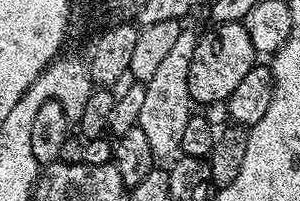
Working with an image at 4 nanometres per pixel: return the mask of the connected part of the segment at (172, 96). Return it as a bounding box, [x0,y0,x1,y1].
[137,27,199,158]

